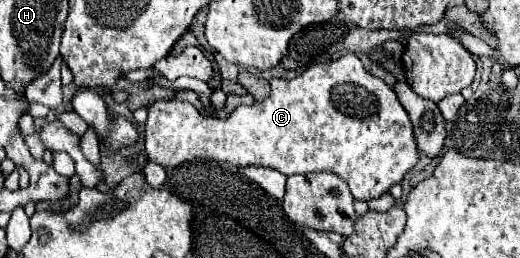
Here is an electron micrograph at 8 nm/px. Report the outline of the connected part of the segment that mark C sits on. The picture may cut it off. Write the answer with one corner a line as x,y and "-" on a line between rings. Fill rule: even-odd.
345,54
327,64
309,66
301,76
291,80
271,78
271,94
253,106
239,106
227,118
203,116
193,104
183,100
165,100
149,106
145,128
145,150
151,162
163,168
175,168
183,162
229,162
233,166
263,166
281,174
309,174
331,170
347,182
355,200
371,200
389,192
393,184
417,164
417,144
413,138
411,120
399,104
391,86
381,78
371,76
355,54

